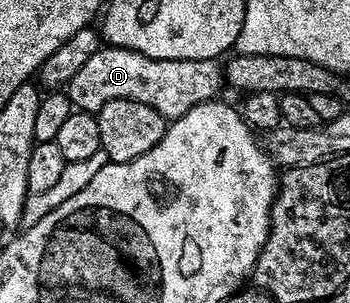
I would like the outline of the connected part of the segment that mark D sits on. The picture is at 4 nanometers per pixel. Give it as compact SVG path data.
M102 47L98 49L67 86L69 102L74 110L96 115L101 105L111 99L131 99L135 103L147 103L155 107L166 119L185 116L191 107L204 101L212 101L223 88L223 69L216 60L211 61L160 61L130 49Z

